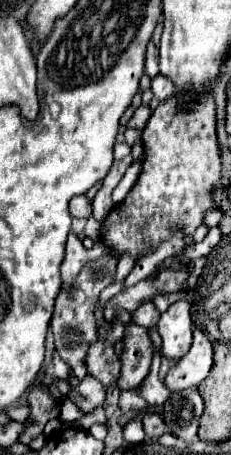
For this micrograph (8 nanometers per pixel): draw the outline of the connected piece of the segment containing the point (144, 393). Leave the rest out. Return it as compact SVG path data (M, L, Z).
M156 326L149 328L150 338L155 346L154 357L147 379L139 385L139 395L149 403L149 405L163 405L165 399L169 397L169 389L165 387L163 381L159 381L159 367L161 364L161 337Z

